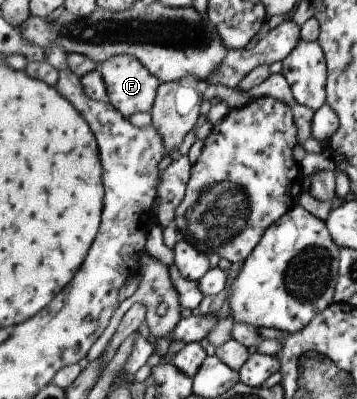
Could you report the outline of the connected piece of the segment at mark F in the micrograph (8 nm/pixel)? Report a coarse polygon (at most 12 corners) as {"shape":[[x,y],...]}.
{"shape":[[136,58],[97,68],[124,119],[150,111],[160,82]]}

